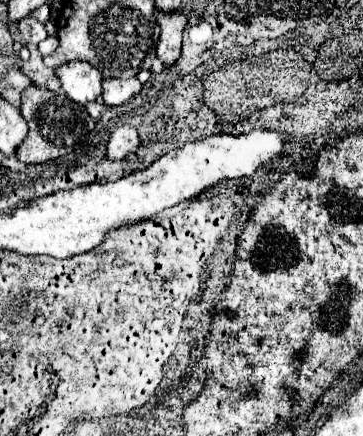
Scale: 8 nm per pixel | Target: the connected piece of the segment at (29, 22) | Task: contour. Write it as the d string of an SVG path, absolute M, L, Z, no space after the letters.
M22 18L22 20L18 22L18 30L20 30L22 38L24 38L28 44L40 44L40 42L48 36L44 24L40 24L40 22L34 20L34 18Z

